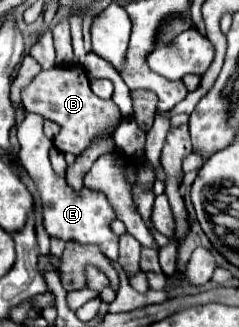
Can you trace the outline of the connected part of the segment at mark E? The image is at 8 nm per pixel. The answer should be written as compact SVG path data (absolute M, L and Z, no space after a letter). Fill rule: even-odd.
M28 112L26 120L18 126L18 142L20 142L18 158L22 158L22 164L28 170L28 174L32 176L32 180L36 182L42 202L44 202L46 232L66 242L68 240L76 240L82 244L94 242L96 246L100 246L104 256L108 256L110 260L116 260L118 258L118 236L110 230L110 222L116 218L112 206L108 204L106 196L100 192L92 192L84 188L80 194L76 194L72 188L68 188L66 180L52 170L50 160L48 160L50 140L44 134L44 118L40 114ZM94 206L100 206L100 208L94 208Z

